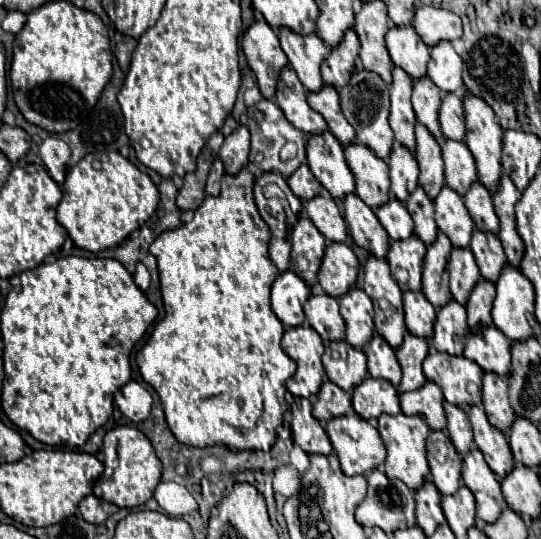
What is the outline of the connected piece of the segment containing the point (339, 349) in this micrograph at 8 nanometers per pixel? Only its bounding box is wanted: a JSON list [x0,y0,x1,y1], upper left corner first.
[322,341,368,391]

